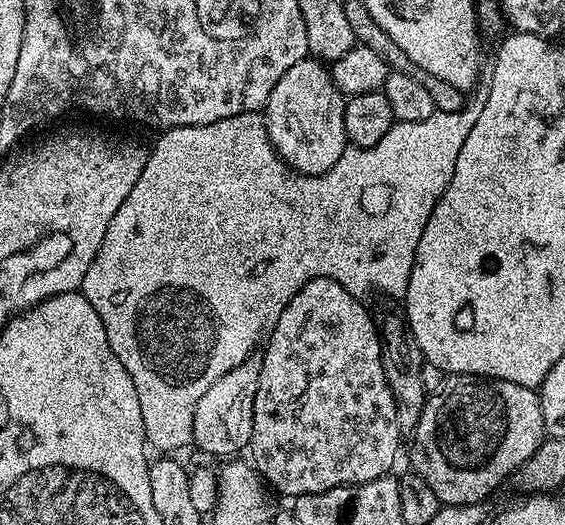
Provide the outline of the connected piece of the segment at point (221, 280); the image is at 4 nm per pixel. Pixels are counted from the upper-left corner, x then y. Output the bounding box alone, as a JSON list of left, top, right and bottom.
[80,108,477,452]

